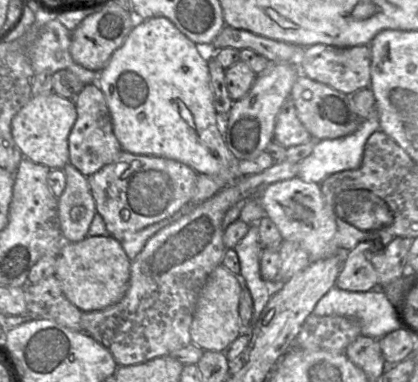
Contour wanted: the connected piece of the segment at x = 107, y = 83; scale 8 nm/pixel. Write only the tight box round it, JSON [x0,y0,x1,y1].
[97,16,235,175]

